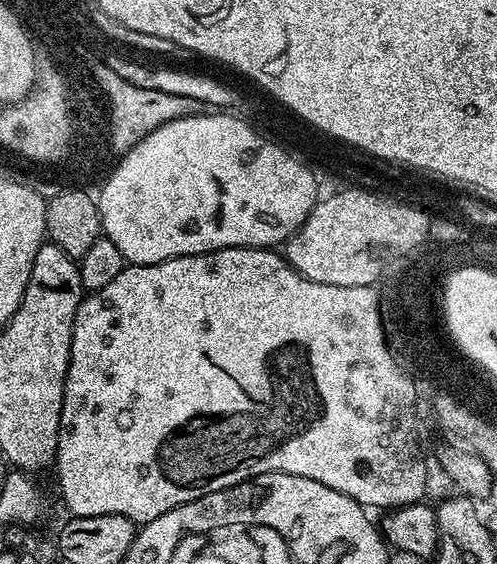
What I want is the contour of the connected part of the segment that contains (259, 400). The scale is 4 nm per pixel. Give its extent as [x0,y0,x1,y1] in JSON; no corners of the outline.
[53,247,423,526]

